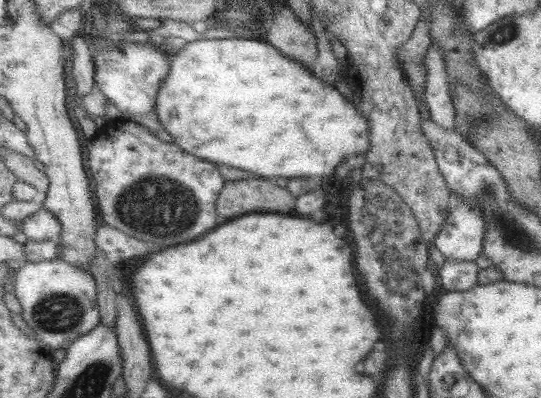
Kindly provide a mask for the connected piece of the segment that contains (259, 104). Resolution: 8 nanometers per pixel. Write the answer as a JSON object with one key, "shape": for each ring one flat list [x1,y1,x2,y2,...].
{"shape":[[241,35,224,39,201,39,187,42,182,48,173,54,170,74,163,79,161,91,158,94,157,107,154,108,156,116,162,128,172,136,174,143,186,149,187,152,211,160,215,164,227,164,233,168,246,170,250,175,272,179,284,176,286,179,299,177,324,177,335,172,335,168,343,162,343,158,355,157,357,154,365,153,370,149,370,124,366,116,359,112,353,103,349,103,345,96,335,88,334,84,326,84,322,77,314,74,313,68,307,68,302,62,293,60,286,56,275,45,271,44,265,37,258,35]]}

